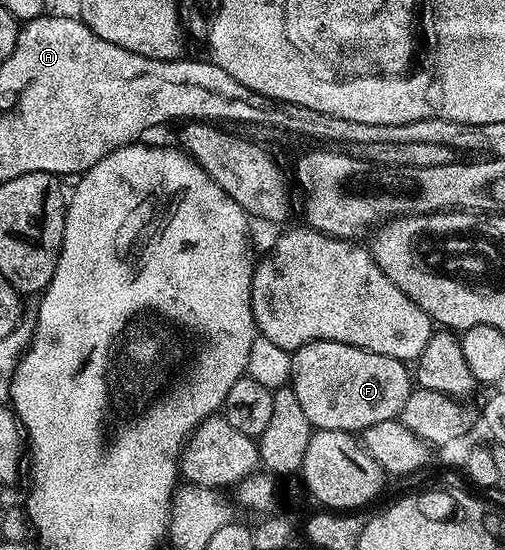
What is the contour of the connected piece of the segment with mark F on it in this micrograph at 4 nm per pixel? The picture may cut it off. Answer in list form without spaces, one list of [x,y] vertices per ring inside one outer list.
[[[309,342],[293,351],[288,386],[293,390],[296,400],[300,400],[300,409],[304,416],[308,416],[311,427],[361,432],[372,424],[389,422],[401,415],[404,400],[408,400],[412,389],[412,374],[407,363],[392,356],[380,356],[376,352],[339,342]]]

